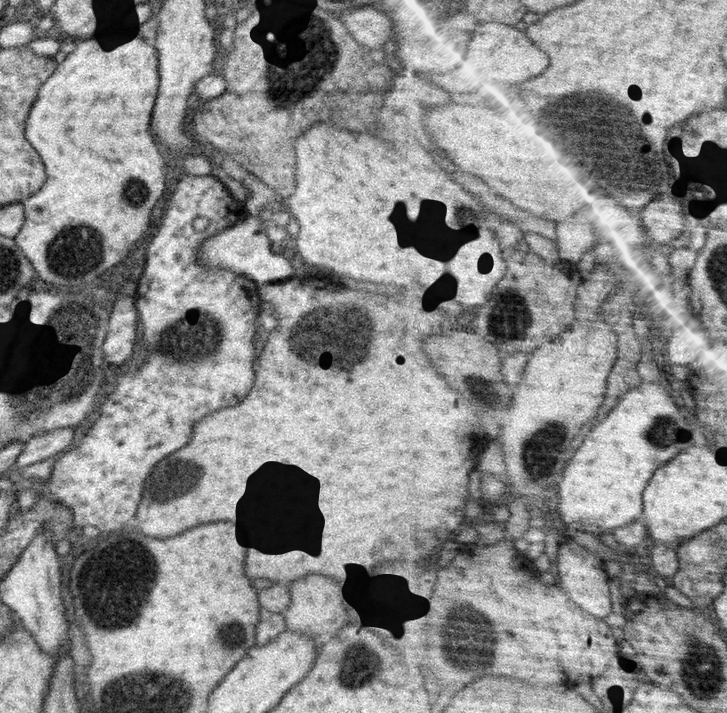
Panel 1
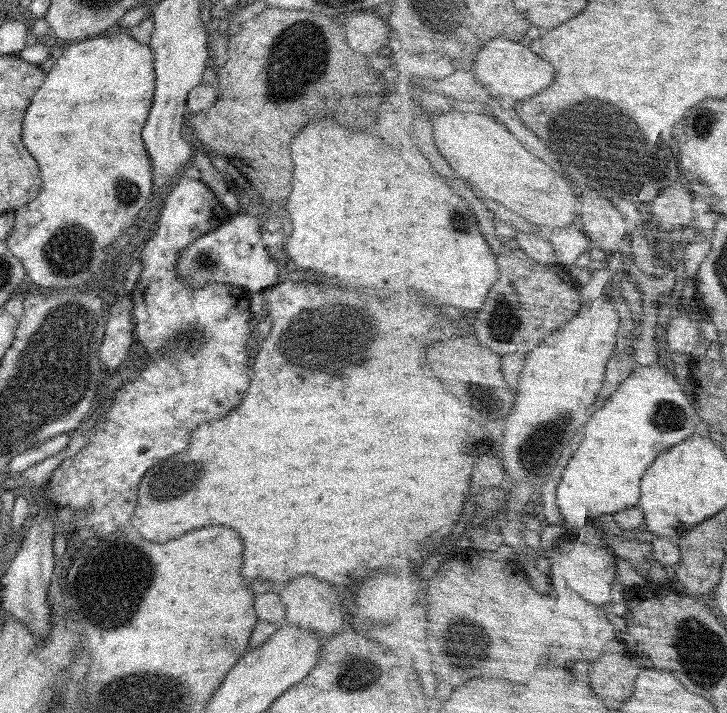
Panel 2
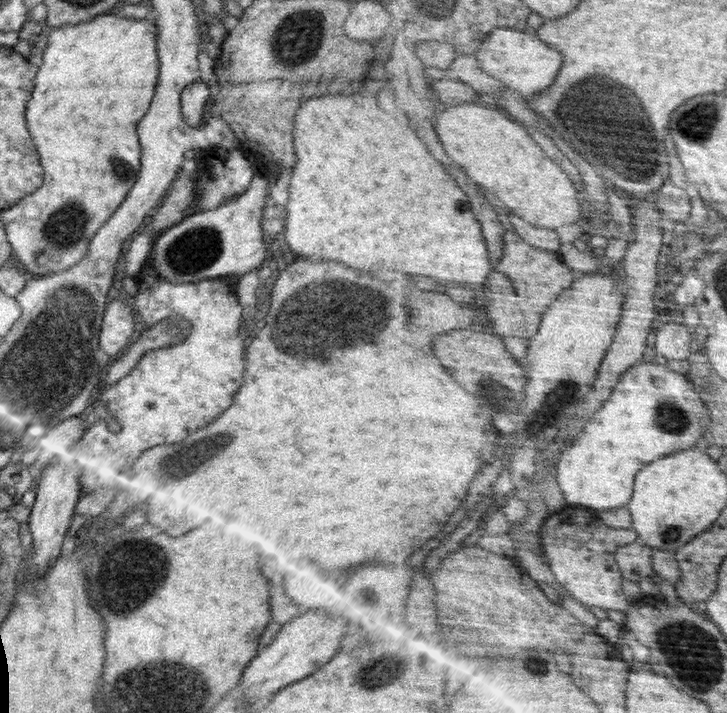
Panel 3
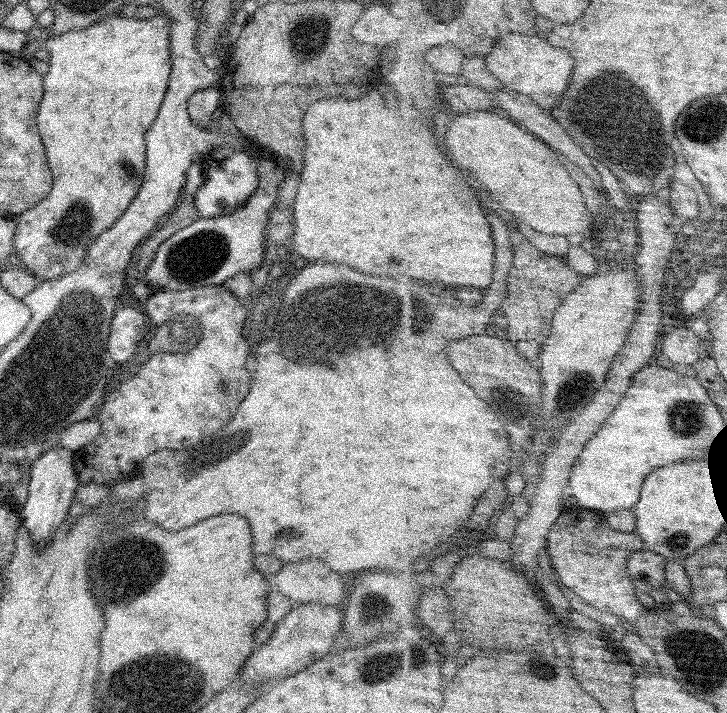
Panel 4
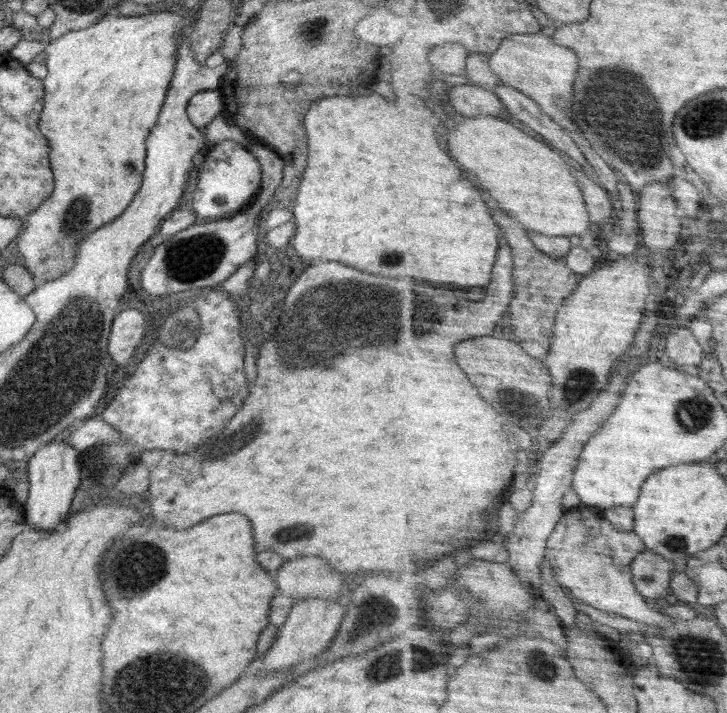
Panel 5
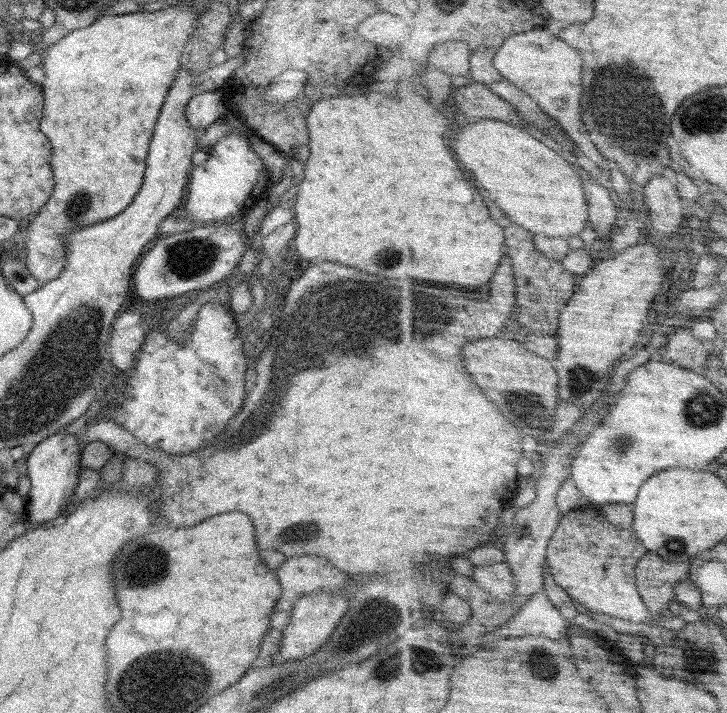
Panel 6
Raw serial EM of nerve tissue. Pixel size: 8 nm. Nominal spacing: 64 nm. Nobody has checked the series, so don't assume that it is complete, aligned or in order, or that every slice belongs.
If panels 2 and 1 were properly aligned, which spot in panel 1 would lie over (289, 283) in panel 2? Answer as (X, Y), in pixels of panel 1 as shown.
(296, 279)

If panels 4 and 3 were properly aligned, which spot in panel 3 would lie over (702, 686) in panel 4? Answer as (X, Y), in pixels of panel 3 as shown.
(695, 682)

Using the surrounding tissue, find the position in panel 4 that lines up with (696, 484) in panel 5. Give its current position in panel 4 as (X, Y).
(696, 484)

